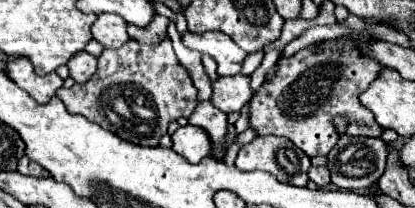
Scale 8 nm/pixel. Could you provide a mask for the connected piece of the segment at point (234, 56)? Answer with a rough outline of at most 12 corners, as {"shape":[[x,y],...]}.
{"shape":[[222,32],[182,34],[182,44],[216,60],[220,76],[234,76],[246,52]]}

